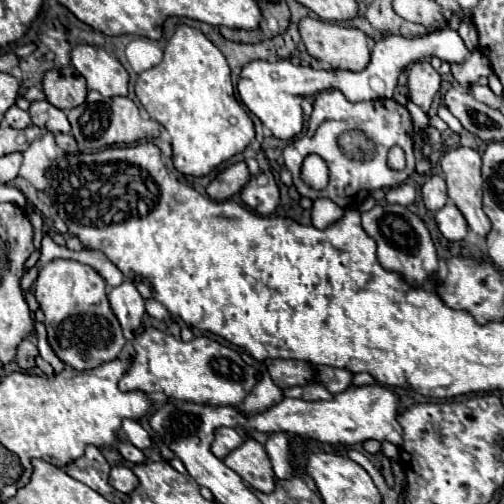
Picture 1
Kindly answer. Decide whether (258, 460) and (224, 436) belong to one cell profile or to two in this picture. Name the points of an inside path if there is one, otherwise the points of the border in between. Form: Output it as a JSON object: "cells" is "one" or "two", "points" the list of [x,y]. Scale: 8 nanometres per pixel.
{"cells":"two","points":[[223,461],[231,451],[234,451],[243,444],[245,437]]}

